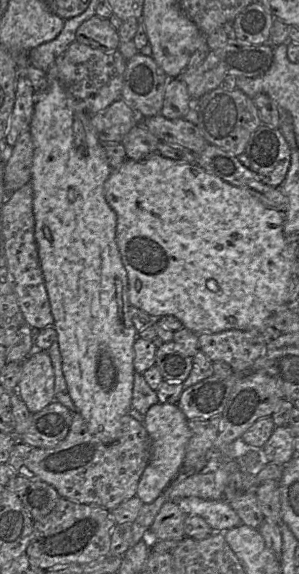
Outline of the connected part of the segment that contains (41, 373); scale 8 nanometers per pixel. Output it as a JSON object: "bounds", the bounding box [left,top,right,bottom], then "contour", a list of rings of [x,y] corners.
{"bounds":[17,349,54,414],"contour":[[[35,349],[22,363],[17,393],[33,414],[54,400],[54,369],[47,351]]]}

